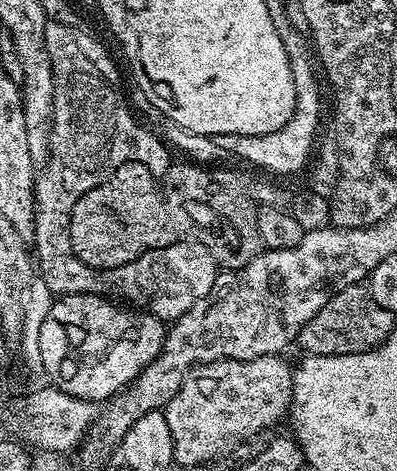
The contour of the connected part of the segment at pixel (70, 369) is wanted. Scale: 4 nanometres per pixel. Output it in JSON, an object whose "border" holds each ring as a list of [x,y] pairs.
{"border":[[[104,295],[62,296],[52,301],[39,330],[44,375],[75,398],[108,401],[112,392],[120,393],[161,353],[166,331],[157,317],[130,310]]]}

